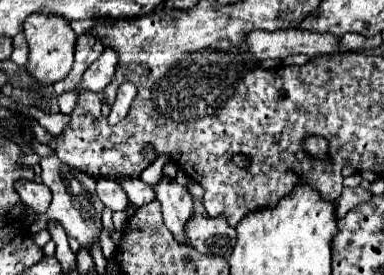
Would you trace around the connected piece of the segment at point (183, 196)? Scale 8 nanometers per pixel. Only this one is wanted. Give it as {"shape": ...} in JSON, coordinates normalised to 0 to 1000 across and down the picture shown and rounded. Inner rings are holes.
{"shape":[[[419,651],[414,673],[398,680],[409,731],[419,738],[424,811],[445,840],[451,869],[471,891],[492,891],[482,862],[482,818],[508,782],[503,775],[503,724],[487,695],[487,680],[466,673],[461,658]]]}

